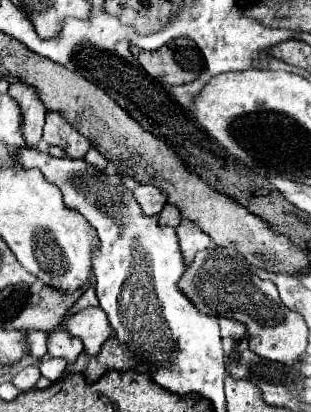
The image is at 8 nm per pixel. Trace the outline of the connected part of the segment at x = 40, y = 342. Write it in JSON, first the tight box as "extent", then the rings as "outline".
{"extent":[26,331,46,359],"outline":[[[28,331],[26,343],[28,343],[28,355],[42,359],[46,355],[46,333],[42,331]]]}

